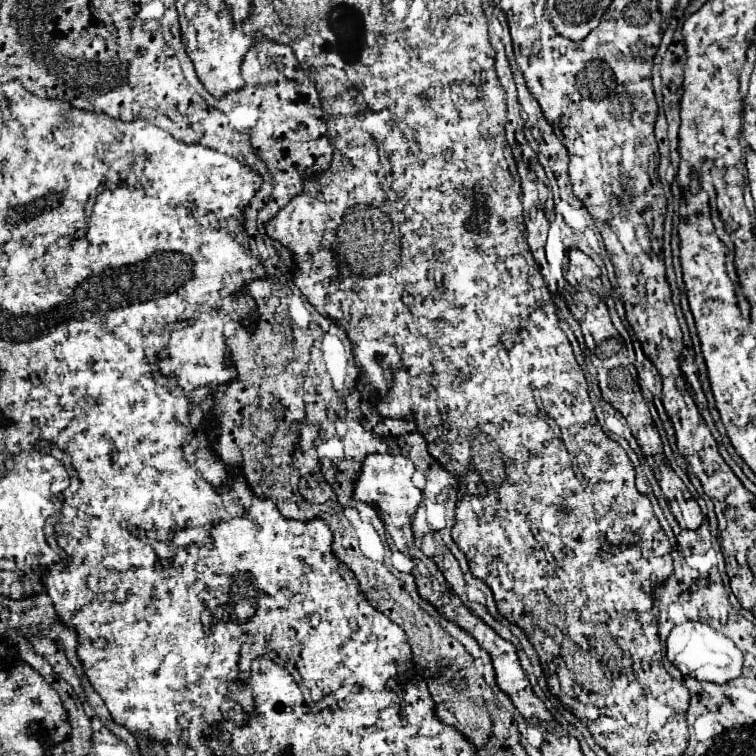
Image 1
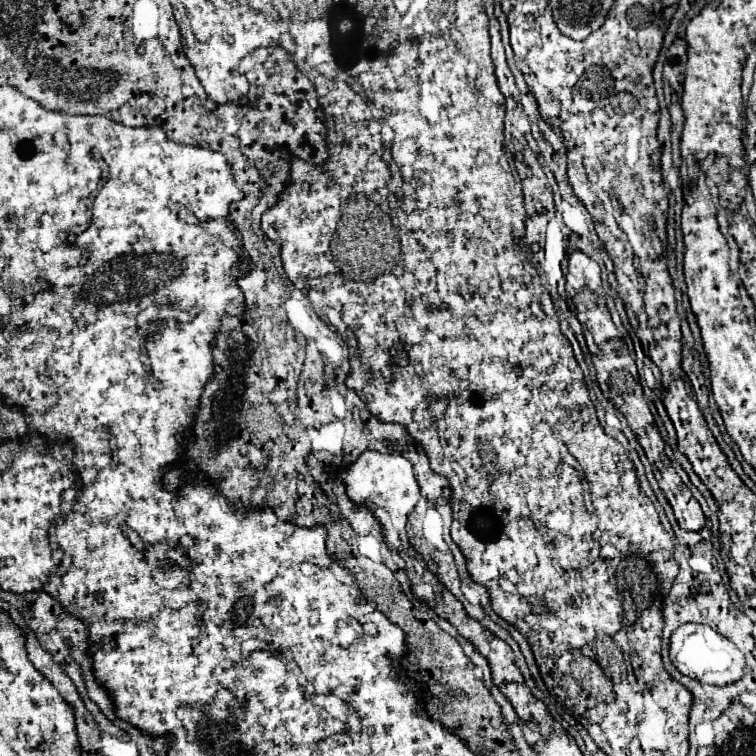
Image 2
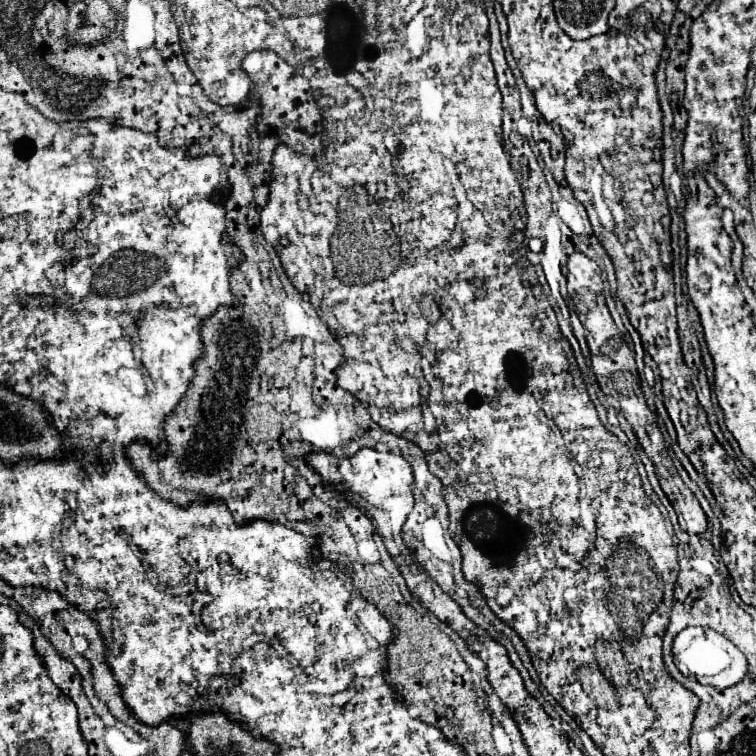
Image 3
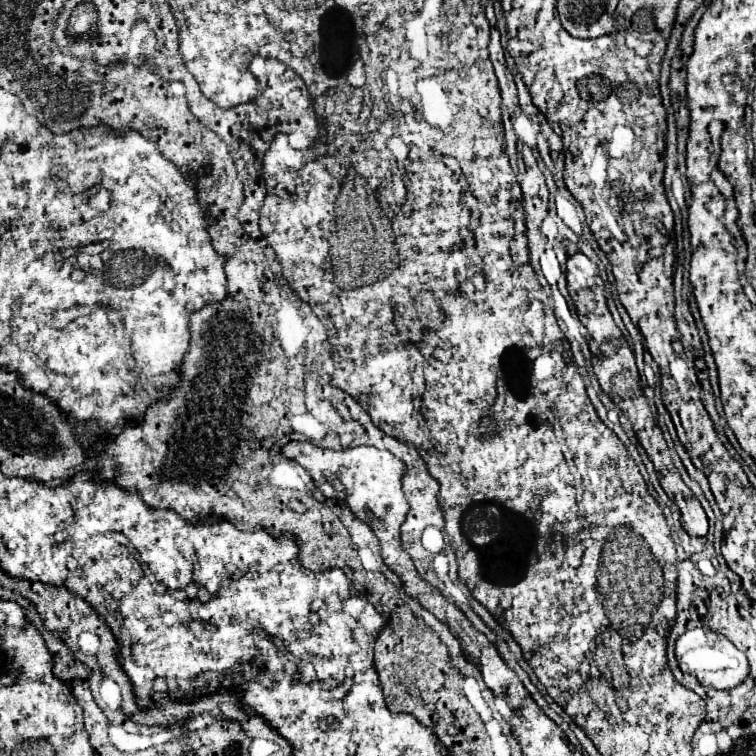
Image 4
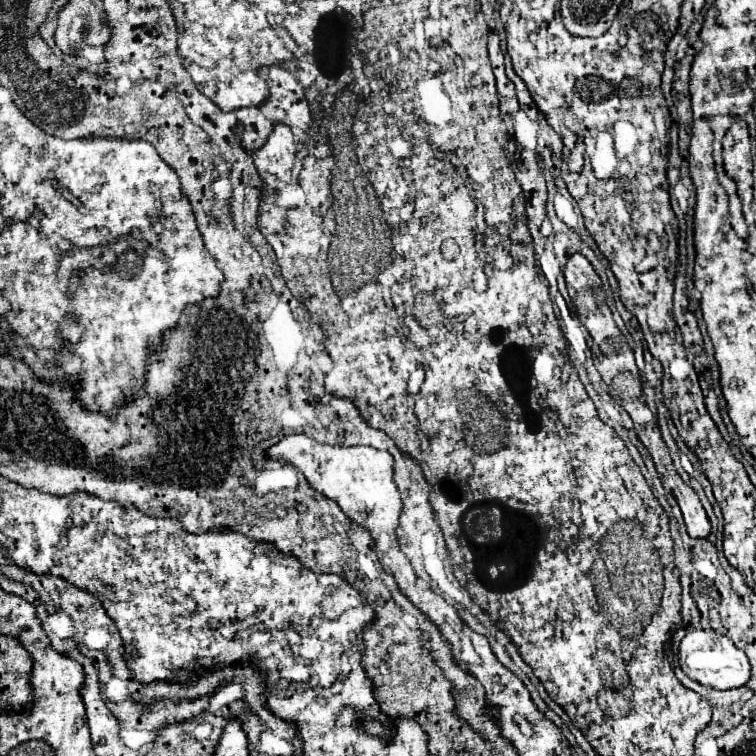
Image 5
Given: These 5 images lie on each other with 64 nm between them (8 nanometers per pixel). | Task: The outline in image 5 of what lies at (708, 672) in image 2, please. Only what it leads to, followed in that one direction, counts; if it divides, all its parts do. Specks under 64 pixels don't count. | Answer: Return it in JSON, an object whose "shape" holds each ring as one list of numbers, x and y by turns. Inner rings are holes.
{"shape":[[694,630,688,632,680,644,680,666,684,674,702,686,710,686,714,690,732,690,740,688,750,680,750,662,742,650,734,646,730,638,720,632]]}

